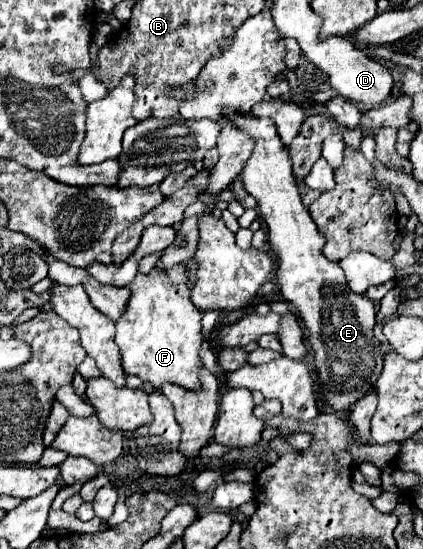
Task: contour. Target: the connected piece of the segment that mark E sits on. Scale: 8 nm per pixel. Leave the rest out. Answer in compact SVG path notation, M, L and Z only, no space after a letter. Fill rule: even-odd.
M231 118L239 128L255 138L255 150L241 172L241 180L245 190L257 198L259 216L269 228L269 244L279 256L277 280L281 294L295 306L295 310L299 310L307 340L315 352L315 366L319 370L321 384L319 392L325 404L333 410L345 412L375 386L383 368L385 354L379 340L373 336L377 316L375 304L367 296L351 292L341 266L323 256L323 234L317 232L309 210L301 202L289 154L279 140L275 124L269 118Z

